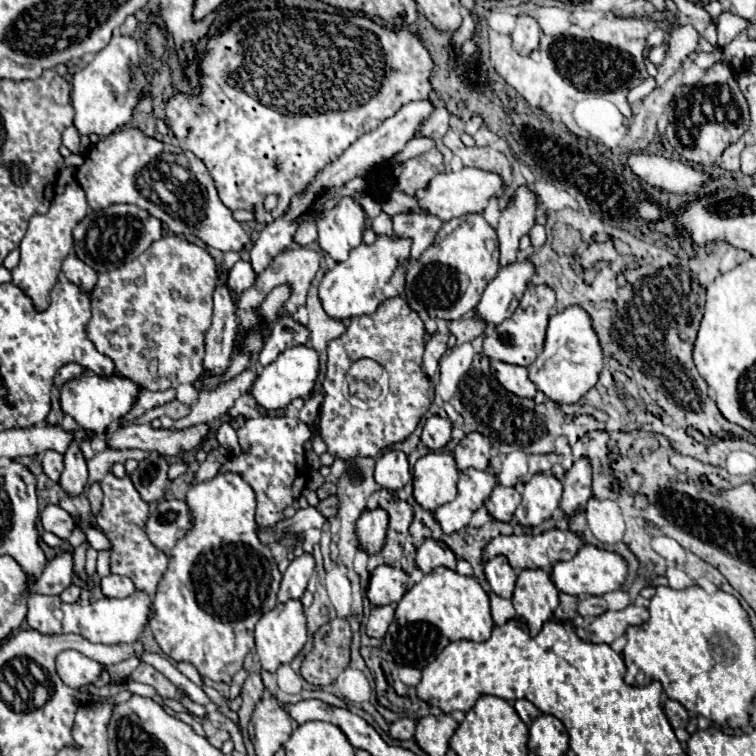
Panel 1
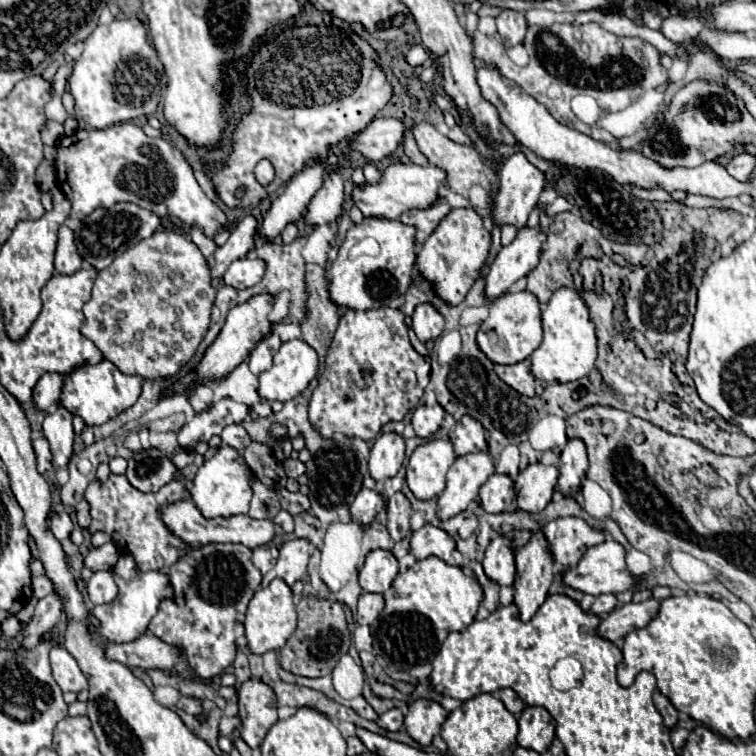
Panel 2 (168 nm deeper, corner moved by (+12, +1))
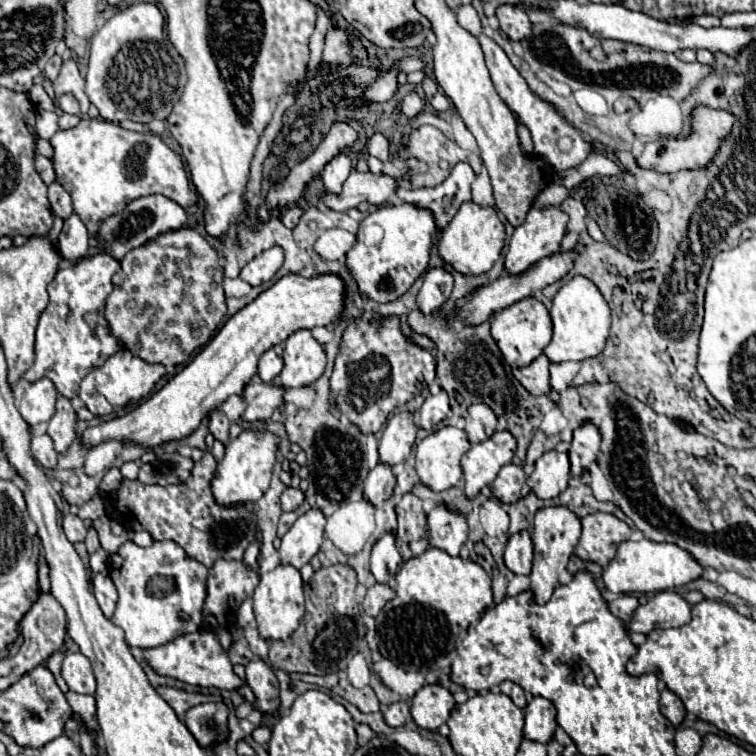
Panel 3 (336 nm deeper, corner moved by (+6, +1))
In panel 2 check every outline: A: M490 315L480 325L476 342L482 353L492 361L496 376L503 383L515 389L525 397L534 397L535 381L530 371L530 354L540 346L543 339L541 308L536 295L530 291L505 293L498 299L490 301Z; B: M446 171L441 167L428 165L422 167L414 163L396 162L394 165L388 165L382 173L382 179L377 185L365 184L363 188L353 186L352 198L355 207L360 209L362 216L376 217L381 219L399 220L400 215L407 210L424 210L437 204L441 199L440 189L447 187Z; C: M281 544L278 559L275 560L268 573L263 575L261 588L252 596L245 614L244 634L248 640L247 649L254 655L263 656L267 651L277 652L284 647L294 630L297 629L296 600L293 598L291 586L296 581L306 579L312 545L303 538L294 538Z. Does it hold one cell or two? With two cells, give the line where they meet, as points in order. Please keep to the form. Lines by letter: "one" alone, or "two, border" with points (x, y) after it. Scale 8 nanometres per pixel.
A: two, border (528, 359), (524, 358), (511, 364), (493, 364)
B: one
C: two, border (290, 586), (281, 578), (274, 578), (261, 588)

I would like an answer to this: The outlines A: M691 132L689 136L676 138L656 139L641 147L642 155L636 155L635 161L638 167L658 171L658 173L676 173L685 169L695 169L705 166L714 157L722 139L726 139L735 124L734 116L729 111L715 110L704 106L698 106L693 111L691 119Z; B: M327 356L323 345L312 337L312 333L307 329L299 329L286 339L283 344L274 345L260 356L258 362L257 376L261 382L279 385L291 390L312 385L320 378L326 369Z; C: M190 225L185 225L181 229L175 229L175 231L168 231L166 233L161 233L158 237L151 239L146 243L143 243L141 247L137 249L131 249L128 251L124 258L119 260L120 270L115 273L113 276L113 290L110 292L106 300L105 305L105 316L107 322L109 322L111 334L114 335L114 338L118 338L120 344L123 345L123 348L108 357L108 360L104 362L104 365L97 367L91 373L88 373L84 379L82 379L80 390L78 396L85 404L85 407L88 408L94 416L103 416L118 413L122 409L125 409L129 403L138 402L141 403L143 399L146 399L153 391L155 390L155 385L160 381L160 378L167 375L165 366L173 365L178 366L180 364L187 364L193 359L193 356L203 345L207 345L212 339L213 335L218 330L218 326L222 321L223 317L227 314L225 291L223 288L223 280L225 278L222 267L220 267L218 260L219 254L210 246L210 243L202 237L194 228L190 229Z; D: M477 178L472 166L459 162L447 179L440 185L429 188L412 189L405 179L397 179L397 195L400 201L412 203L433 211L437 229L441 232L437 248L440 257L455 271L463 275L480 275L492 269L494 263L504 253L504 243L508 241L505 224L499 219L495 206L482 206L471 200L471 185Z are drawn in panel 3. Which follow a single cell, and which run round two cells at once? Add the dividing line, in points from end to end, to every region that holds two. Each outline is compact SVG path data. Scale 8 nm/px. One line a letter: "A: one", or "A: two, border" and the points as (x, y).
A: one
B: two, border (283, 344), (282, 368), (273, 381)
C: two, border (123, 348), (127, 348), (147, 362), (159, 362), (164, 366)
D: two, border (470, 200), (465, 201), (448, 224), (439, 230)

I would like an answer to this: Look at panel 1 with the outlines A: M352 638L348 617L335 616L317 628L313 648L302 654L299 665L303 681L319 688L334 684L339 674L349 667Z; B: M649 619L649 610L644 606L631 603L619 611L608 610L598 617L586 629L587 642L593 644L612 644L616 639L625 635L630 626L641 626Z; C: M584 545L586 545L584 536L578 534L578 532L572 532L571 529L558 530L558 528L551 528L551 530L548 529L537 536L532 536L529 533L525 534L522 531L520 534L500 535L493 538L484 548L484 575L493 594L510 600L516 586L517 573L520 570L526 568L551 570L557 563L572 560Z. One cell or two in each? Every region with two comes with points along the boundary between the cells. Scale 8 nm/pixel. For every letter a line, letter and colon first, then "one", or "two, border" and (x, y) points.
A: one
B: one
C: two, border (485, 561), (494, 555), (502, 554), (517, 572)

